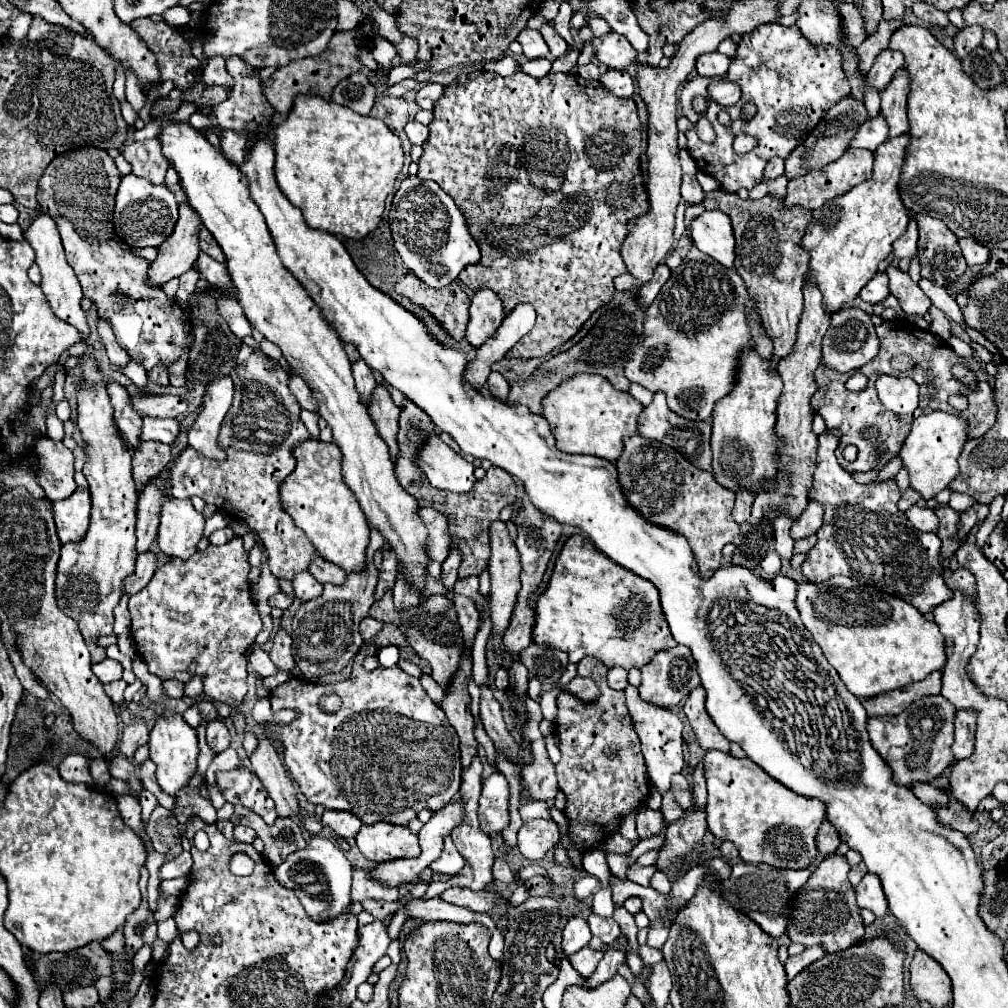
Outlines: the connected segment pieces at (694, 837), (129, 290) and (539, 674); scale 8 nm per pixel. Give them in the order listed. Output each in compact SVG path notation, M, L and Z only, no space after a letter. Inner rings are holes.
M704 809L686 811L682 819L668 825L664 843L658 849L658 859L654 867L658 871L668 869L672 863L684 859L692 849L696 849L702 843L702 837L706 833L706 813Z
M82 147L82 149L66 151L64 155L54 157L48 169L44 171L38 185L38 203L42 209L46 209L46 213L54 217L60 229L62 245L66 249L66 259L78 275L84 297L94 301L98 309L98 317L104 319L114 329L118 343L130 353L134 361L138 361L146 369L146 373L150 373L158 363L164 367L170 367L184 353L190 351L190 345L194 343L194 331L192 331L194 303L190 299L188 305L182 309L176 297L168 297L160 285L150 285L148 283L150 261L142 259L140 255L134 255L134 247L130 247L126 241L116 237L114 201L116 201L120 179L122 177L114 159L104 149Z
M532 643L522 651L522 663L530 671L530 677L536 677L542 685L554 685L566 671L568 657L558 649Z

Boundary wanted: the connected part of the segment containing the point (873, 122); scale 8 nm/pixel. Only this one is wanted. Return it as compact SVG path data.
M880 111L876 117L862 123L862 127L858 129L858 133L856 133L850 147L860 147L860 149L874 151L886 139L888 139L888 123L886 123L886 119L884 119L884 115Z

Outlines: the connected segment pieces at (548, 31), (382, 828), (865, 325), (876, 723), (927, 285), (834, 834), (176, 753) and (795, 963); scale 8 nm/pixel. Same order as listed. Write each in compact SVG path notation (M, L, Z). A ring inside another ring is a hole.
M554 27L540 29L540 33L544 35L544 39L546 39L546 43L548 43L550 53L552 53L552 57L554 57L554 59L558 59L558 57L562 57L562 55L566 55L566 53L570 51L568 43L566 43L558 33L556 33L556 29L554 29Z
M392 823L364 825L356 835L358 849L368 861L382 863L398 857L418 857L418 837L408 829Z
M840 309L832 315L832 325L822 339L822 363L826 363L832 369L838 369L840 373L852 371L868 363L876 357L880 351L880 339L876 335L876 325L872 323L872 317L862 309Z
M926 695L908 707L908 715L902 713L894 717L868 717L866 729L872 747L890 765L896 785L912 789L914 783L930 783L952 765L954 753L950 747L954 743L954 713L956 707L946 697Z
M924 277L918 281L918 285L920 285L922 291L930 297L932 305L936 305L938 309L942 309L942 311L948 315L948 319L952 319L952 321L958 323L958 325L964 325L964 319L962 319L960 307L956 305L956 301L948 295L948 291L946 291L944 287L934 285L932 279L924 279Z
M824 821L820 825L820 831L818 831L818 849L822 855L832 855L836 853L840 845L840 833L838 829L834 829L834 825L830 821Z
M162 713L160 719L156 721L154 729L150 731L150 759L156 763L156 777L160 787L176 797L176 793L180 789L184 789L186 785L190 785L190 779L196 773L196 757L198 757L198 737L196 737L196 729L192 729L180 713Z
M814 945L814 947L808 947L804 949L800 955L794 955L794 957L788 957L786 961L786 975L788 979L794 979L804 967L808 967L812 961L820 959L826 955L826 949L822 949L822 945Z

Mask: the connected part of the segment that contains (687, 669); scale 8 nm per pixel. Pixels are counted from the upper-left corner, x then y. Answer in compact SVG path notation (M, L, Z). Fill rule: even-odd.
M676 645L672 649L658 651L652 657L652 661L646 663L640 671L642 671L642 685L638 689L640 689L642 697L646 697L646 701L654 701L654 705L676 707L684 697L690 695L690 691L694 687L700 685L696 661L686 645Z

